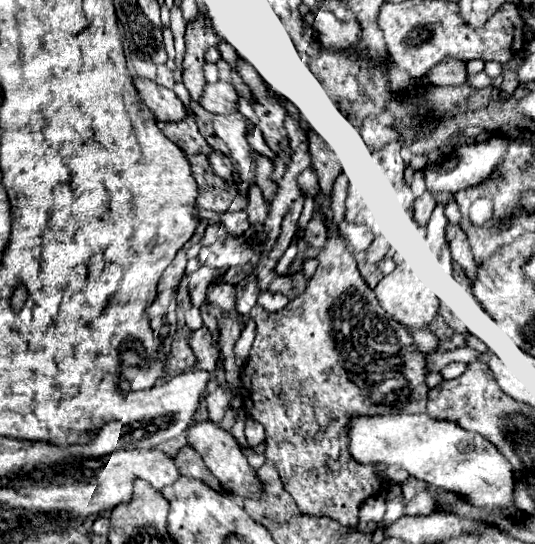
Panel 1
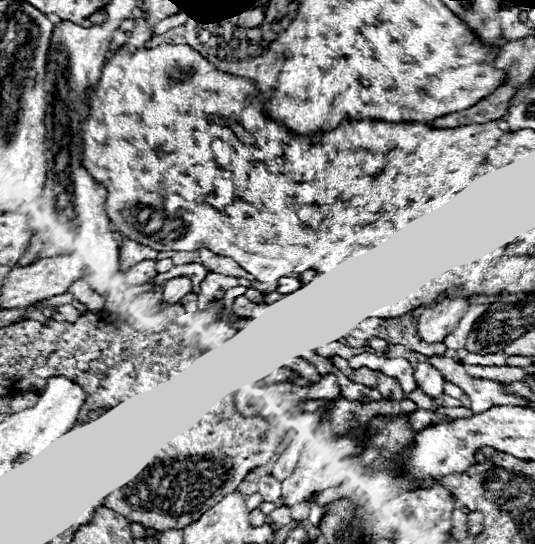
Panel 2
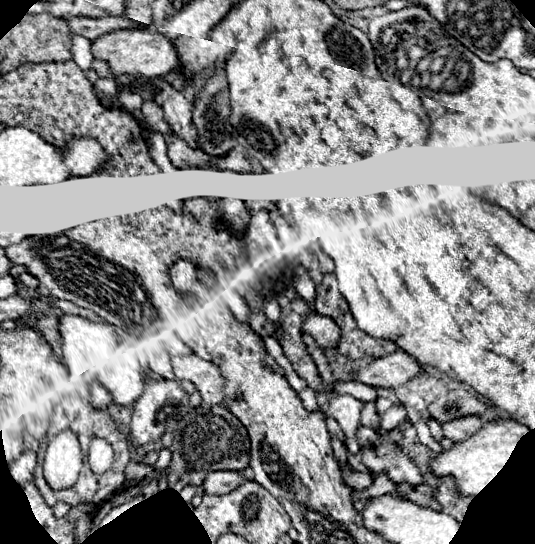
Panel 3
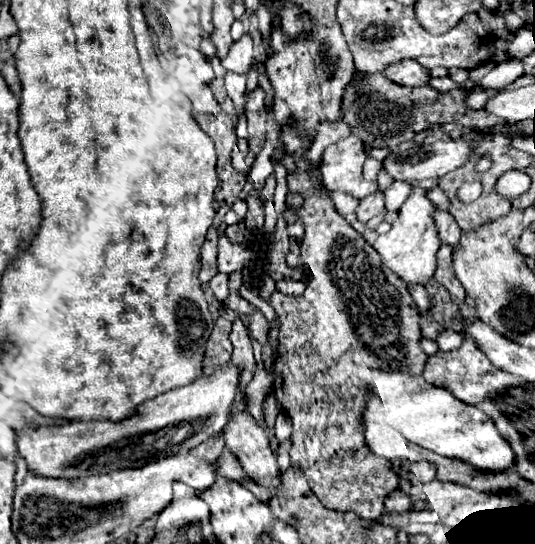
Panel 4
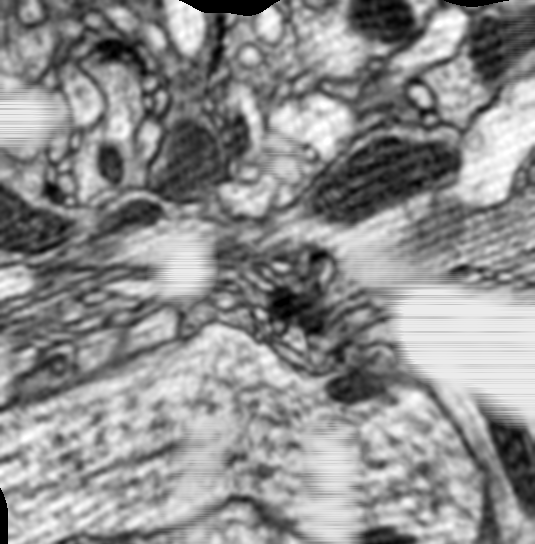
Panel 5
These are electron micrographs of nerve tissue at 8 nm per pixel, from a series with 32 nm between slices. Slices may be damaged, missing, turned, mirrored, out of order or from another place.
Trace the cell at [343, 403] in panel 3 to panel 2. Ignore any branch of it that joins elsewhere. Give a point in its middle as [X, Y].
[427, 379]

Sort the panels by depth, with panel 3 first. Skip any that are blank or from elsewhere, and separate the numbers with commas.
3, 5, 4, 1, 2

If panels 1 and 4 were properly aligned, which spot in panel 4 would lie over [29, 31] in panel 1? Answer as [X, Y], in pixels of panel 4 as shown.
[50, 24]

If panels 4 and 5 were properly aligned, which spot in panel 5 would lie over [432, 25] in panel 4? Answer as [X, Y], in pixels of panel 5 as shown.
[97, 106]

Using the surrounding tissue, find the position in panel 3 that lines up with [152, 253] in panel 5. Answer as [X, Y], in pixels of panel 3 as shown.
[307, 429]

